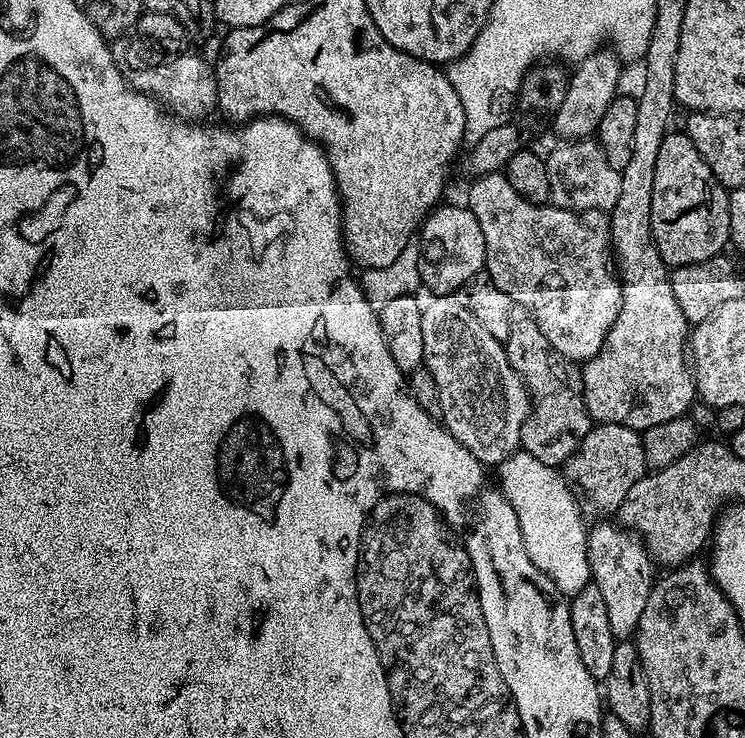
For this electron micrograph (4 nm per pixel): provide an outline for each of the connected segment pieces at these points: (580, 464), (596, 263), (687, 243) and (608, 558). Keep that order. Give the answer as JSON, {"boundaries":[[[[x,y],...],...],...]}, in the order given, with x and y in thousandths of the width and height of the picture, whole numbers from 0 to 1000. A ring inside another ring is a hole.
{"boundaries":[[[[800,575],[789,584],[773,614],[756,630],[754,644],[773,669],[785,701],[820,701],[835,686],[846,659],[867,642],[870,627],[864,614],[864,592],[850,580],[828,575]]],[[[659,233],[651,238],[638,240],[632,248],[634,251],[628,255],[626,279],[634,286],[636,295],[642,295],[642,308],[647,310],[647,322],[652,322],[650,362],[655,378],[666,383],[668,393],[685,398],[689,412],[706,415],[706,420],[711,420],[711,425],[717,425],[717,436],[722,436],[722,447],[728,447],[728,453],[733,453],[733,463],[738,463],[738,469],[744,469],[744,474],[749,474],[749,480],[754,480],[769,491],[783,491],[797,485],[803,480],[803,474],[808,474],[808,469],[813,463],[813,453],[819,453],[819,442],[824,442],[824,436],[830,431],[830,420],[838,408],[838,388],[832,383],[831,373],[824,371],[819,362],[821,313],[819,312],[817,289],[803,285],[772,287],[770,285],[748,282],[740,275],[718,276],[701,268],[701,263],[695,263],[695,257],[690,257],[690,252],[685,252],[682,243],[671,233]]],[[[898,178],[893,183],[889,203],[883,203],[875,270],[875,321],[893,358],[940,358],[979,335],[977,262],[979,256],[956,243],[953,225],[922,182]]],[[[805,707],[789,724],[789,760],[795,774],[795,790],[808,799],[813,816],[813,833],[819,836],[819,854],[828,869],[852,863],[856,837],[867,827],[867,810],[878,790],[875,753],[863,732],[851,721],[827,707]],[[821,709],[821,710],[816,710]]]]}

